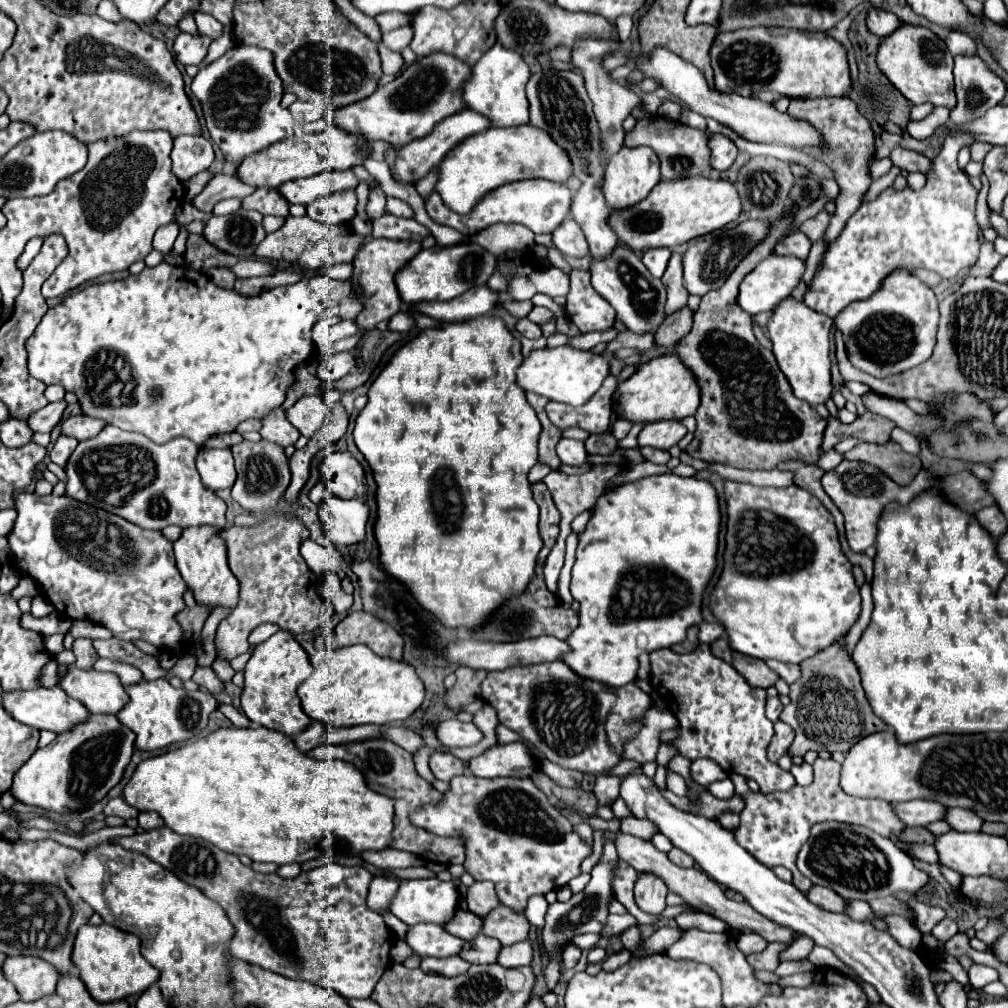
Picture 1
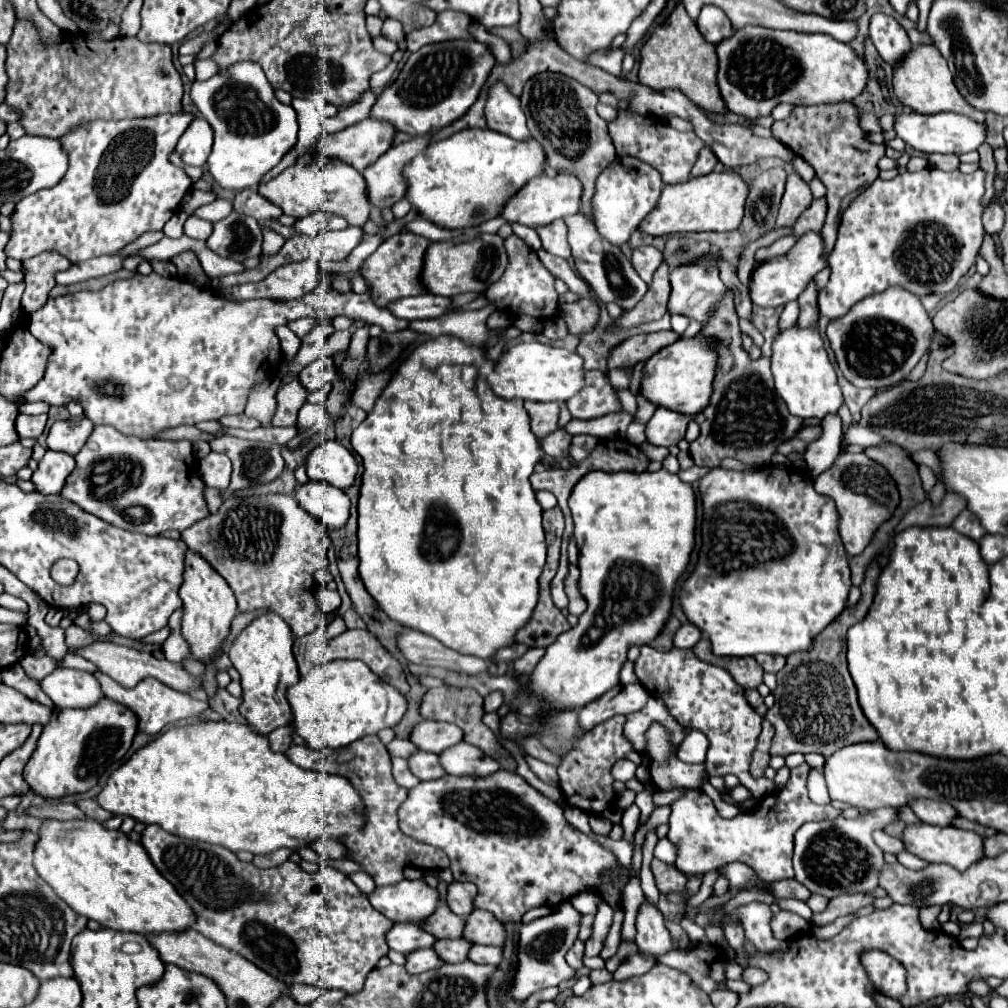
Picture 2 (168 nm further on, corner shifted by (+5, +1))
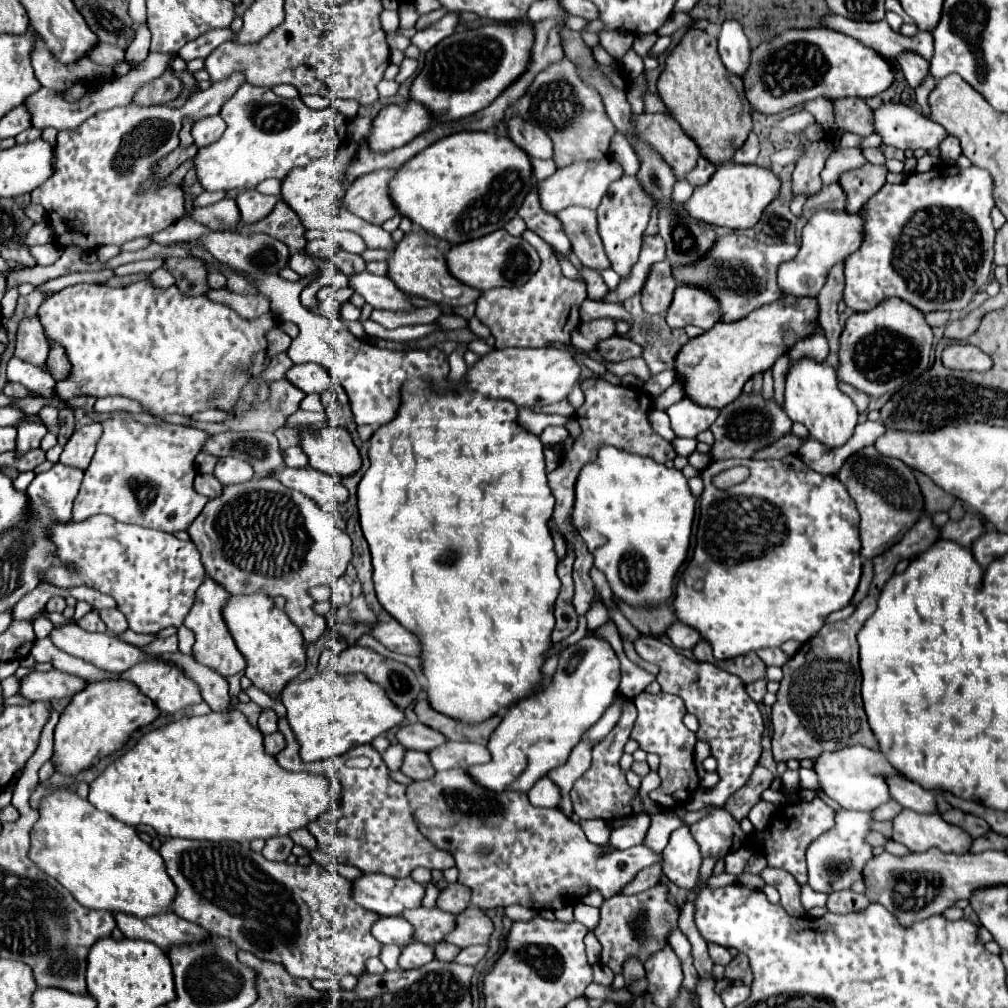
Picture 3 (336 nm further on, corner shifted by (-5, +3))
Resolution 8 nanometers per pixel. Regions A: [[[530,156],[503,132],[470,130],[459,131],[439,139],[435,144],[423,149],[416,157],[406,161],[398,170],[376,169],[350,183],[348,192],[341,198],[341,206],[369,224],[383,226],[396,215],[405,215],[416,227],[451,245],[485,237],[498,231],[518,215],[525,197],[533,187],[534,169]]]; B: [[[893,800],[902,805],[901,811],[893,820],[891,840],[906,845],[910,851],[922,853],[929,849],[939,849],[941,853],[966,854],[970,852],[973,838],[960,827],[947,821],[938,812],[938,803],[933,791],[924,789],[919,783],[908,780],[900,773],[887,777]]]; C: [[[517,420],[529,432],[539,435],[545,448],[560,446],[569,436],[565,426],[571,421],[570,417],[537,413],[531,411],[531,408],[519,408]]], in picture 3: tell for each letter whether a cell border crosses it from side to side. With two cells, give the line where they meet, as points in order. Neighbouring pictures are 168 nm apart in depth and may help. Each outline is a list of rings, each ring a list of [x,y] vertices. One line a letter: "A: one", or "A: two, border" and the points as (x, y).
A: two, border (397, 170), (389, 180), (388, 192), (398, 214)
B: two, border (903, 808), (909, 808), (922, 813), (938, 813)
C: two, border (564, 427), (549, 425), (539, 435)

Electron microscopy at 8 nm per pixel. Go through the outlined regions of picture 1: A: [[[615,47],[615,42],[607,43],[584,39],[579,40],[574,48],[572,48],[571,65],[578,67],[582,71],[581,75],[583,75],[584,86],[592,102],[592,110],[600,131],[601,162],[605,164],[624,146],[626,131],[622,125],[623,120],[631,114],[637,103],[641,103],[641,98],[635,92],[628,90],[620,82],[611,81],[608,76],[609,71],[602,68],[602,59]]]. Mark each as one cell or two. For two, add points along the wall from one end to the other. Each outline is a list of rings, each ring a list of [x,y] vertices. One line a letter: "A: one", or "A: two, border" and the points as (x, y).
A: one

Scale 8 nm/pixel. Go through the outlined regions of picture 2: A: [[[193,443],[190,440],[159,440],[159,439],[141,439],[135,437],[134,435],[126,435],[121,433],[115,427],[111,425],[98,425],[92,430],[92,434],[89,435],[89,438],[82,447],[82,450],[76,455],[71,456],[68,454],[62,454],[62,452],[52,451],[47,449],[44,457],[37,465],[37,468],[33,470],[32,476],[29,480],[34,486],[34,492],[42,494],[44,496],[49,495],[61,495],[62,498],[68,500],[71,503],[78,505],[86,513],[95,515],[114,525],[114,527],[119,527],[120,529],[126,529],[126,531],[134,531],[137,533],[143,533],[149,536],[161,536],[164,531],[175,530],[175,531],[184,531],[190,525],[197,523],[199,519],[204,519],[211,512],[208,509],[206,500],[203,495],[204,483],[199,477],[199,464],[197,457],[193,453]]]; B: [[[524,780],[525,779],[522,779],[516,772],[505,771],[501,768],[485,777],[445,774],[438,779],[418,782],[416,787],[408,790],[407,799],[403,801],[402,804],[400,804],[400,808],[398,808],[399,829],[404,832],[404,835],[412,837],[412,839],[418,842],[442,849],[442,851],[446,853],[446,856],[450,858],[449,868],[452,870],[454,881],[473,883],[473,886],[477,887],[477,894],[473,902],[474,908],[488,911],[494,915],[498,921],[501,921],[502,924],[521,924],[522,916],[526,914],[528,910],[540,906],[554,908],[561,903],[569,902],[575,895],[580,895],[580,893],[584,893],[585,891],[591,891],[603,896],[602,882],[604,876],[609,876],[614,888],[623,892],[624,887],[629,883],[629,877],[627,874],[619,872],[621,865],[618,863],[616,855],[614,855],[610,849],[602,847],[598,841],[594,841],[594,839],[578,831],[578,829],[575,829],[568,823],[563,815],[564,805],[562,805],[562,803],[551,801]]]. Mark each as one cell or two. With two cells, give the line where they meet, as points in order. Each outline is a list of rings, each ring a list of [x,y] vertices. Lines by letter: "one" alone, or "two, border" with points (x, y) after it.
A: two, border (74, 456), (75, 466), (65, 479), (60, 491), (61, 494)
B: one

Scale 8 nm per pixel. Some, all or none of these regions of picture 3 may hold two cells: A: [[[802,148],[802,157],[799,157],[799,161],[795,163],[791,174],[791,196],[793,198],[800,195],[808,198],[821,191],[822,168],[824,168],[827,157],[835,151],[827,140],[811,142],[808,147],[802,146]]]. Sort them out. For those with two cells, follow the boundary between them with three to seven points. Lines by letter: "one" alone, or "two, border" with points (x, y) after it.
A: one

